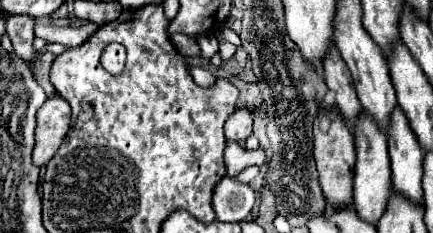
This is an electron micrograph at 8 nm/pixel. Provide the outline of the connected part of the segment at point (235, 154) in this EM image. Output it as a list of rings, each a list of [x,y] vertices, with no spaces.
[[[228,141],[224,150],[224,162],[226,165],[226,174],[234,177],[240,169],[248,165],[260,165],[266,161],[266,151],[256,149],[248,151],[242,148],[237,142]]]

